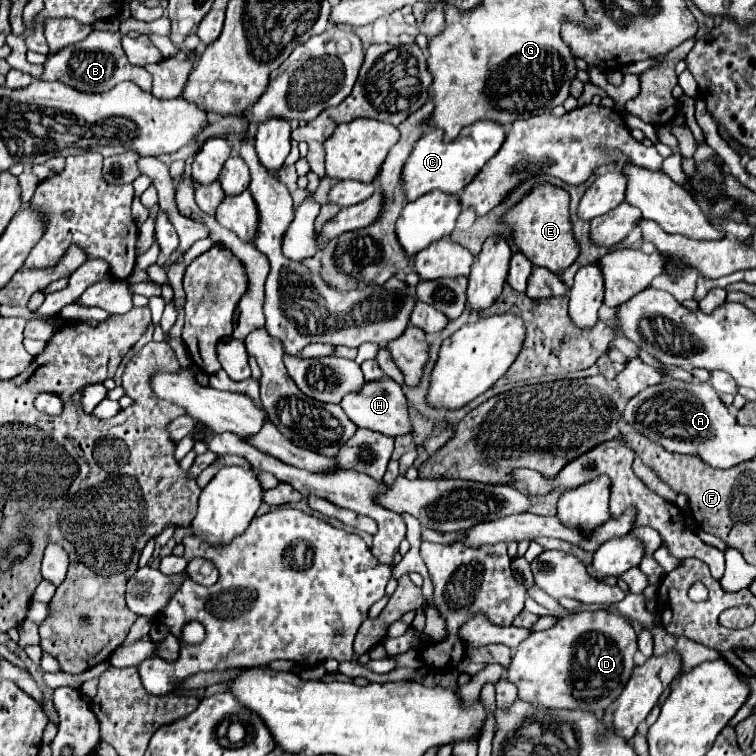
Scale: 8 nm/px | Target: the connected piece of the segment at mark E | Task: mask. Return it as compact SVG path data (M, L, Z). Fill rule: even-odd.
M539 184L517 206L513 206L503 220L513 226L515 244L533 262L533 266L543 266L553 274L559 274L577 260L579 244L569 220L569 194L563 188Z

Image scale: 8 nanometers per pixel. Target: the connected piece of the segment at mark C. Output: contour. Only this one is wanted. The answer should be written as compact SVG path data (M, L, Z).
M487 120L463 128L461 134L449 144L443 142L443 132L439 132L437 128L427 130L427 134L415 144L403 168L405 198L411 202L431 190L441 190L445 194L459 194L473 180L473 176L485 166L485 162L499 152L503 142L505 142L505 128L501 124Z

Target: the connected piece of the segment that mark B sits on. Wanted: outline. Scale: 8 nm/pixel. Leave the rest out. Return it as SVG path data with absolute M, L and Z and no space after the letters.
M93 30L85 40L71 44L67 48L61 48L55 52L55 56L49 56L43 64L43 74L39 80L59 80L79 92L99 94L111 90L119 82L133 82L143 90L151 90L151 74L145 68L131 66L121 50L121 34L119 32L105 32L105 30Z

